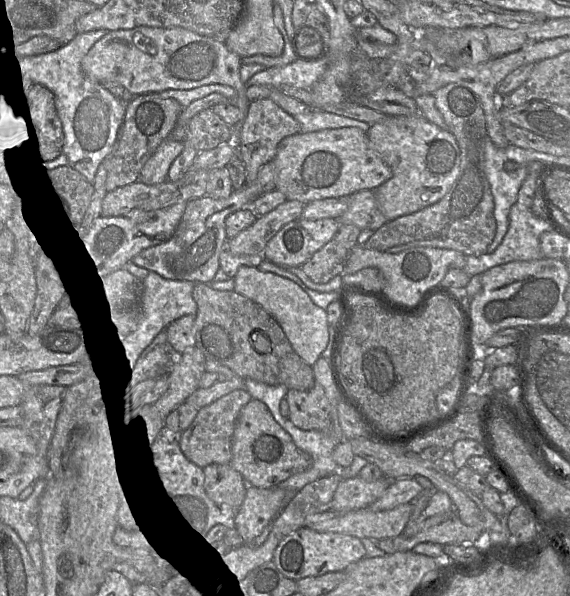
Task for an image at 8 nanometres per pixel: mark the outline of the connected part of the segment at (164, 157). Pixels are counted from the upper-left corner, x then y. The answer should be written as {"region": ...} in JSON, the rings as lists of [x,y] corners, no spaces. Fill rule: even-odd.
{"region":[[[165,139],[142,167],[138,180],[147,185],[155,185],[167,179],[174,159],[182,152],[184,141]]]}

